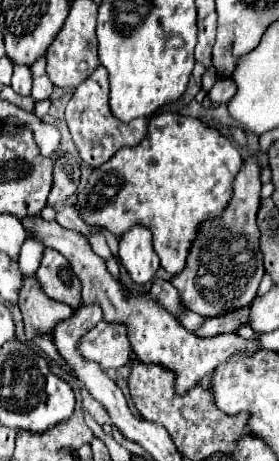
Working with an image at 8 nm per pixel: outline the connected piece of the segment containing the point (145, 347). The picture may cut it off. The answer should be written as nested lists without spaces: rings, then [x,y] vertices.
[[[38,216],[26,218],[26,222],[22,222],[22,224],[28,232],[34,230],[34,238],[42,240],[48,248],[54,248],[68,258],[74,274],[78,274],[78,278],[82,282],[82,302],[84,304],[98,302],[104,310],[106,322],[126,326],[126,334],[132,344],[132,350],[138,354],[138,358],[142,358],[142,362],[158,362],[176,372],[178,394],[184,394],[190,386],[194,386],[200,380],[210,382],[214,370],[220,364],[224,364],[230,356],[234,356],[234,354],[254,356],[256,352],[262,350],[260,336],[254,336],[250,340],[240,338],[238,334],[218,334],[212,338],[194,336],[180,322],[176,322],[176,318],[172,318],[170,312],[164,310],[164,306],[160,306],[146,292],[144,294],[130,292],[130,290],[126,292],[122,288],[122,284],[116,278],[112,278],[112,274],[108,272],[104,258],[100,258],[92,252],[88,240],[82,234],[78,234],[74,230],[66,230],[66,228],[58,226],[56,222],[38,222]]]

